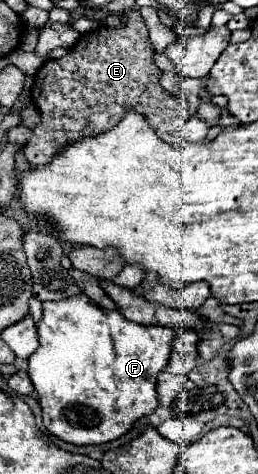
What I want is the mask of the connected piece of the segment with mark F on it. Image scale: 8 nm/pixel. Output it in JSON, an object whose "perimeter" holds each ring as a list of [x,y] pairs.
{"perimeter":[[[81,293],[81,295],[73,295],[69,299],[61,299],[61,301],[43,301],[43,317],[37,323],[37,331],[39,331],[39,349],[29,357],[29,369],[27,371],[29,371],[31,383],[35,385],[35,391],[39,393],[39,403],[43,409],[43,425],[47,427],[47,431],[51,431],[59,439],[73,443],[73,445],[101,445],[101,443],[107,443],[107,441],[113,441],[113,439],[125,435],[139,417],[155,411],[155,407],[157,407],[157,391],[155,391],[157,373],[161,369],[165,369],[169,355],[171,355],[171,347],[173,347],[175,331],[171,327],[133,323],[133,321],[125,319],[117,309],[105,311],[105,309],[97,307],[95,303],[91,303],[89,297]]]}

